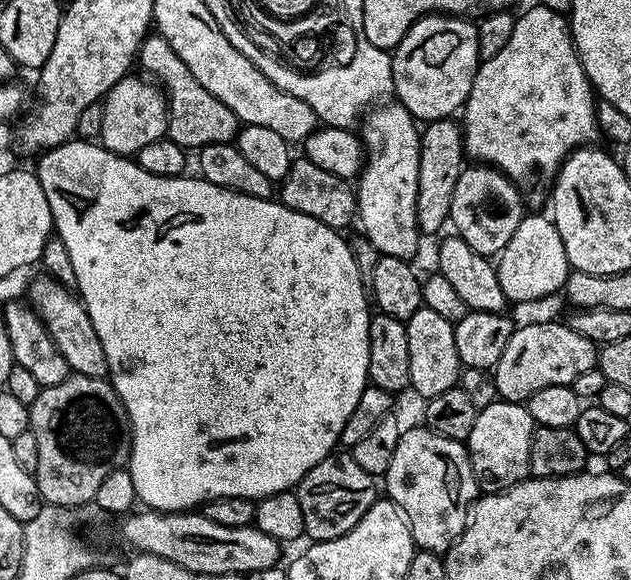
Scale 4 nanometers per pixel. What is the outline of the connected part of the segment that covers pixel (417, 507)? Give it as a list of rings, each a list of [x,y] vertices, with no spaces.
[[[418,424],[402,429],[399,445],[395,448],[395,456],[391,459],[391,468],[383,476],[384,493],[407,516],[411,527],[414,547],[432,550],[434,554],[444,555],[457,543],[457,537],[465,530],[469,522],[469,512],[479,497],[479,487],[473,469],[469,463],[469,451],[462,443],[447,440],[447,436],[439,436],[434,430]]]

